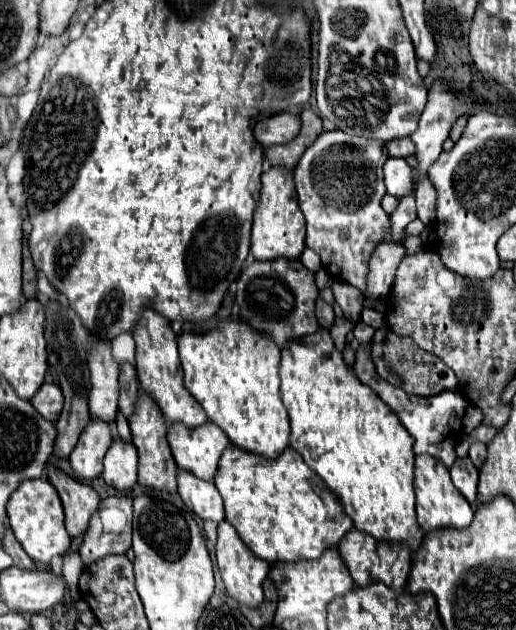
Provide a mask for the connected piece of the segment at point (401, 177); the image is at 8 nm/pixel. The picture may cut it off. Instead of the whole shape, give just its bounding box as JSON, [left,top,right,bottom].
[385,159,411,197]

